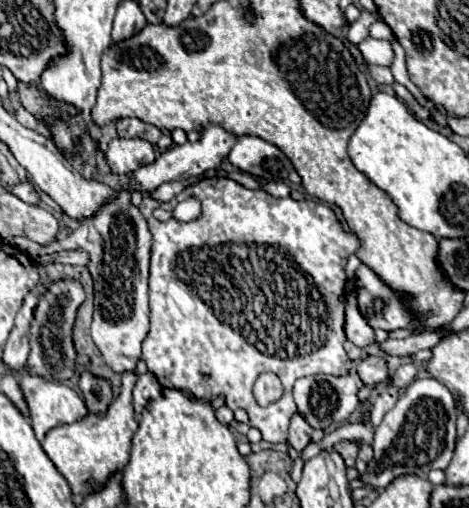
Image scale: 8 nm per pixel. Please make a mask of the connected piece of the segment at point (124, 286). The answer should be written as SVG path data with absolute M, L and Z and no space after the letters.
M118 191L116 201L108 201L96 217L82 221L74 233L54 245L56 251L68 247L90 253L88 269L96 291L96 311L90 331L104 361L118 373L136 369L140 345L148 333L148 267L152 257L152 233L148 233L146 217L132 205L130 191Z

